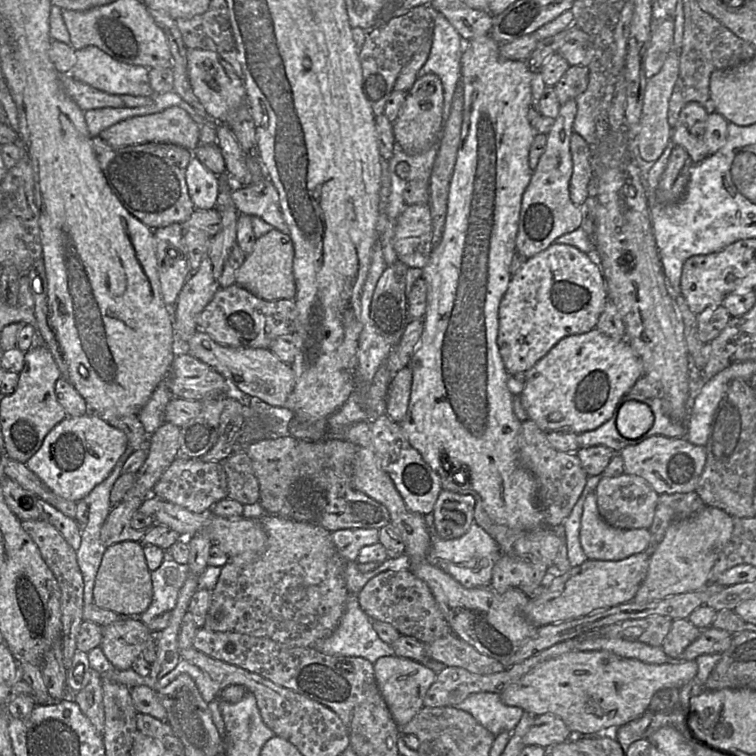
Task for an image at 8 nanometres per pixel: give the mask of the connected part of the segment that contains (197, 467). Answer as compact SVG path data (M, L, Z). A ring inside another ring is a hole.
M179 455L155 484L152 494L193 513L202 513L228 497L227 476L221 462L204 462L200 458Z

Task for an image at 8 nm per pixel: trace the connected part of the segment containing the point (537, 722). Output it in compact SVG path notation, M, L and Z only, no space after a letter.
M553 714L536 716L524 736L524 745L539 745L550 749L553 745L573 739L572 732L565 723Z

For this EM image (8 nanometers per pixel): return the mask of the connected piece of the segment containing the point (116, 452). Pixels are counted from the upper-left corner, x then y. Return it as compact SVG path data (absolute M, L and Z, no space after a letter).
M96 414L67 416L49 431L39 450L25 465L55 494L78 502L110 474L126 449L126 434Z

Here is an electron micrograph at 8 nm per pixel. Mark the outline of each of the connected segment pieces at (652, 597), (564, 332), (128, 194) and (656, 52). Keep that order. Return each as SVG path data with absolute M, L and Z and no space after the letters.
M705 506L695 515L671 524L650 562L645 579L633 602L650 603L669 596L702 589L709 584L709 574L733 531L733 518L725 511Z
M552 243L547 249L528 258L511 276L498 310L497 344L507 372L526 372L562 338L583 334L596 328L607 299L605 280L596 258L590 257L576 247Z
M100 136L92 137L92 146L106 180L124 207L139 221L155 230L185 222L195 207L186 184L186 167L193 156L181 146L148 142L114 147Z
M672 17L653 18L645 52L644 73L646 79L659 72L672 50L674 21Z

